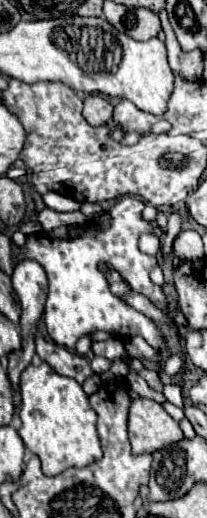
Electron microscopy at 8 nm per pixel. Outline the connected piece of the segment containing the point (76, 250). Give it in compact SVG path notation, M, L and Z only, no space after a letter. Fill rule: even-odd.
M123 196L111 208L113 224L105 230L101 230L93 222L85 228L83 236L69 238L69 240L47 238L43 234L33 234L27 238L27 246L23 252L19 252L17 258L33 258L47 272L49 296L47 296L43 320L47 326L47 334L59 346L75 350L77 340L89 332L95 332L95 330L107 330L107 332L117 334L119 338L141 336L153 348L165 346L165 340L161 338L159 326L153 320L149 320L147 316L143 316L141 312L135 312L133 308L129 308L117 296L113 296L109 292L109 284L107 284L105 276L97 268L99 262L113 266L115 270L121 272L121 276L125 280L129 280L129 284L135 292L141 292L159 308L167 306L161 286L155 286L149 278L149 272L157 266L157 258L143 254L137 246L141 232L151 232L151 224L141 218L141 210L143 210L143 202L139 198Z

